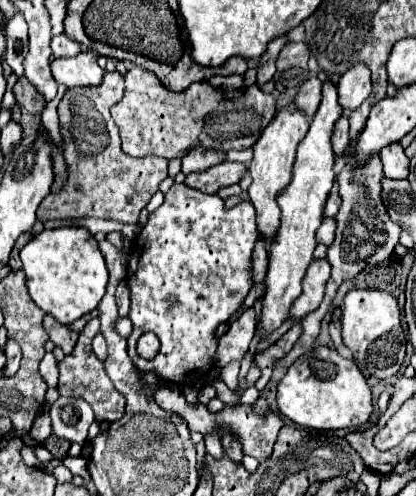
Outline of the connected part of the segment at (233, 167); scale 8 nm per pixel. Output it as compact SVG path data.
M224 161L216 167L210 167L208 171L202 173L192 173L186 177L186 185L192 189L198 189L202 193L216 193L222 187L228 187L232 183L238 183L242 173L246 171L246 167L242 163L232 163L232 161Z

